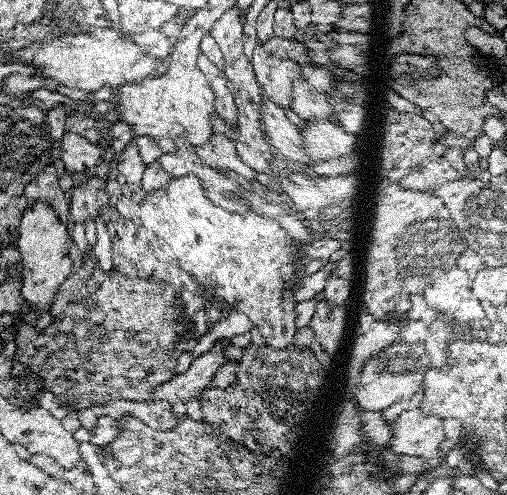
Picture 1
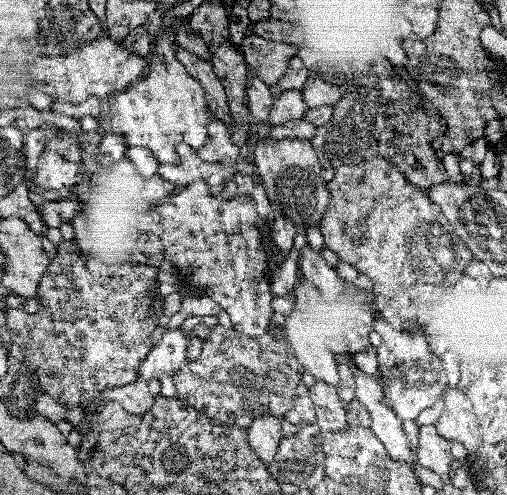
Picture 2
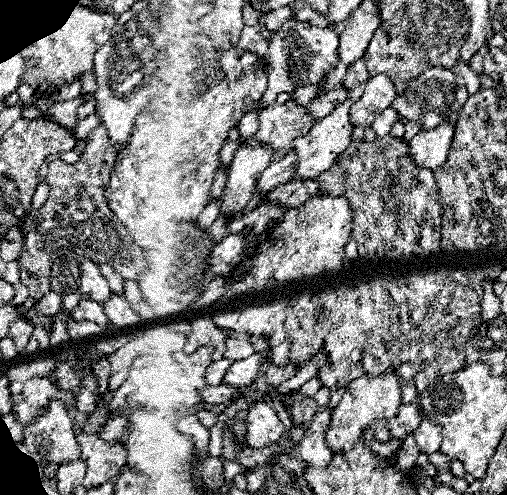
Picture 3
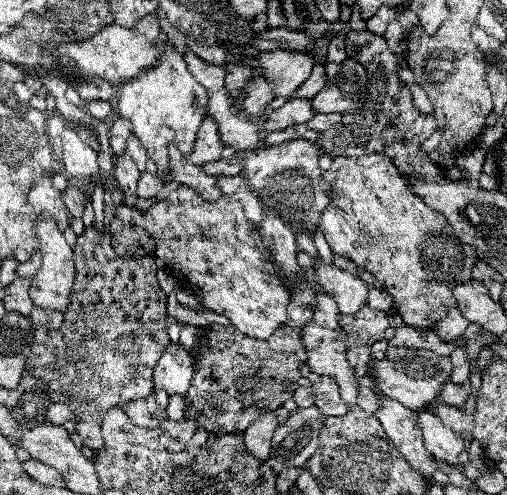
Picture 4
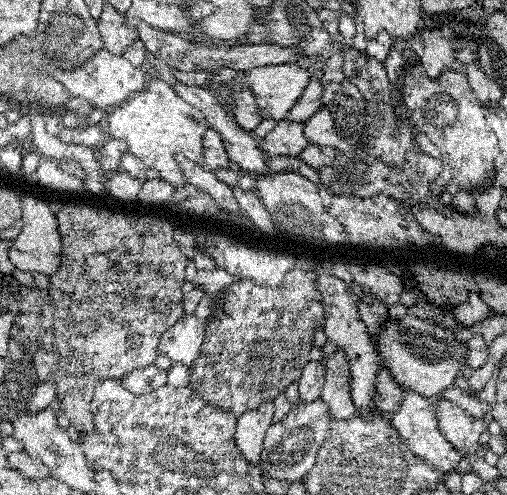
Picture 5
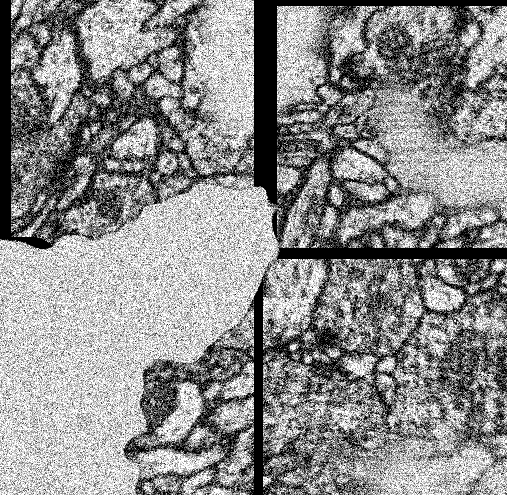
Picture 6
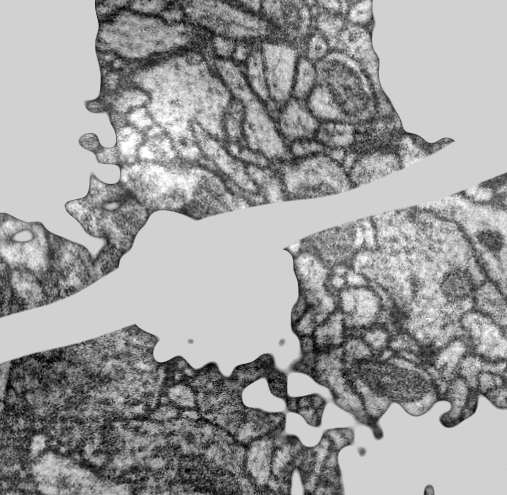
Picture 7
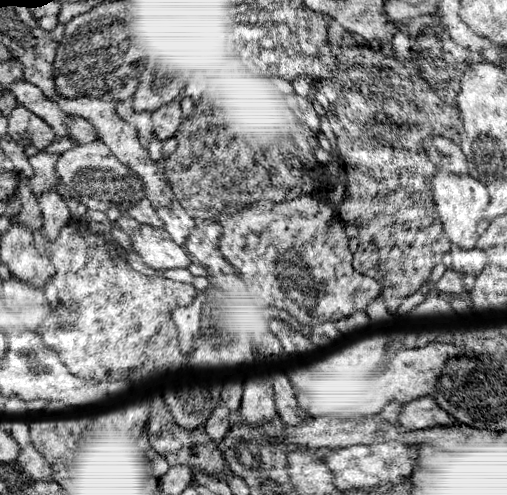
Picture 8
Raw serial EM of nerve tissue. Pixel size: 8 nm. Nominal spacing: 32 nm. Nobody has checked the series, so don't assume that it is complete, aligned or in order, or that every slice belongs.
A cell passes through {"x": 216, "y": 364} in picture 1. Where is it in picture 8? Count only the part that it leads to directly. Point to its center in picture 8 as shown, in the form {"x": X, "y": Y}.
{"x": 302, "y": 110}

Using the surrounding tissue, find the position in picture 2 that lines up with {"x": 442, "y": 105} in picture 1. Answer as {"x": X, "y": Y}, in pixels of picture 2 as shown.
{"x": 453, "y": 108}

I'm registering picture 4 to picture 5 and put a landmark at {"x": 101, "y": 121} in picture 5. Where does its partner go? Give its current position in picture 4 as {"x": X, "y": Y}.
{"x": 114, "y": 96}

